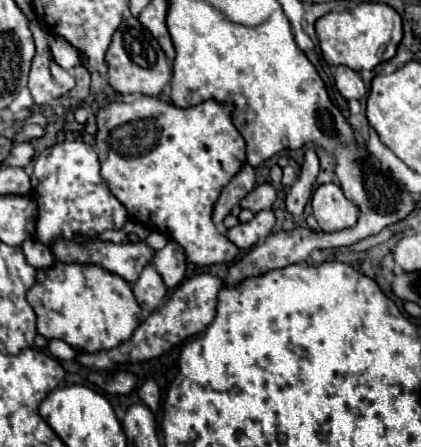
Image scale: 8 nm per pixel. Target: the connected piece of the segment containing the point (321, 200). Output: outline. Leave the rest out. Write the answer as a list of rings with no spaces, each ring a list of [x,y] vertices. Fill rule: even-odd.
[[[322,184],[312,194],[312,210],[324,232],[352,228],[358,220],[358,206],[350,202],[338,184]]]

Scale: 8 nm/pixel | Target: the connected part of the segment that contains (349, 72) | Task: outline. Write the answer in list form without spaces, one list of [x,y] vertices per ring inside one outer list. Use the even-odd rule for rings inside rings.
[[[338,66],[336,68],[336,74],[334,74],[334,80],[336,80],[336,88],[338,92],[346,98],[346,100],[360,100],[366,96],[366,86],[360,78],[358,72],[354,72],[352,68],[348,66]]]

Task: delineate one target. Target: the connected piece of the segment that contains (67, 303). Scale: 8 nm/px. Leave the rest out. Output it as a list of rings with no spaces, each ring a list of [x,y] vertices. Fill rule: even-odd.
[[[56,262],[54,268],[38,270],[36,286],[28,292],[28,300],[38,316],[38,334],[46,340],[60,338],[72,348],[90,354],[110,350],[128,340],[142,322],[142,310],[128,282],[92,264]]]

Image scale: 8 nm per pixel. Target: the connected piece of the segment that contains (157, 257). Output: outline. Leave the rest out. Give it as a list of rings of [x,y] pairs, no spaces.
[[[168,240],[162,250],[154,252],[152,264],[168,288],[176,288],[186,274],[186,254],[174,240]]]

